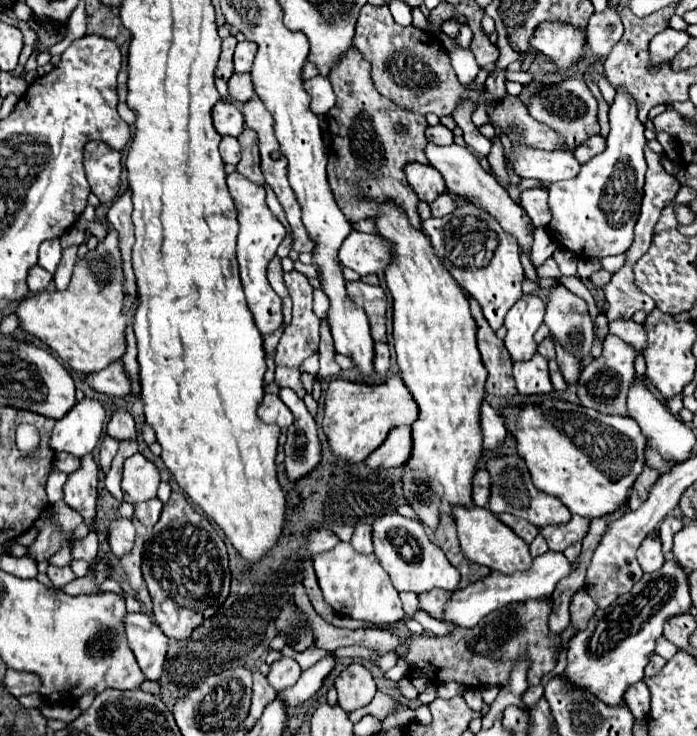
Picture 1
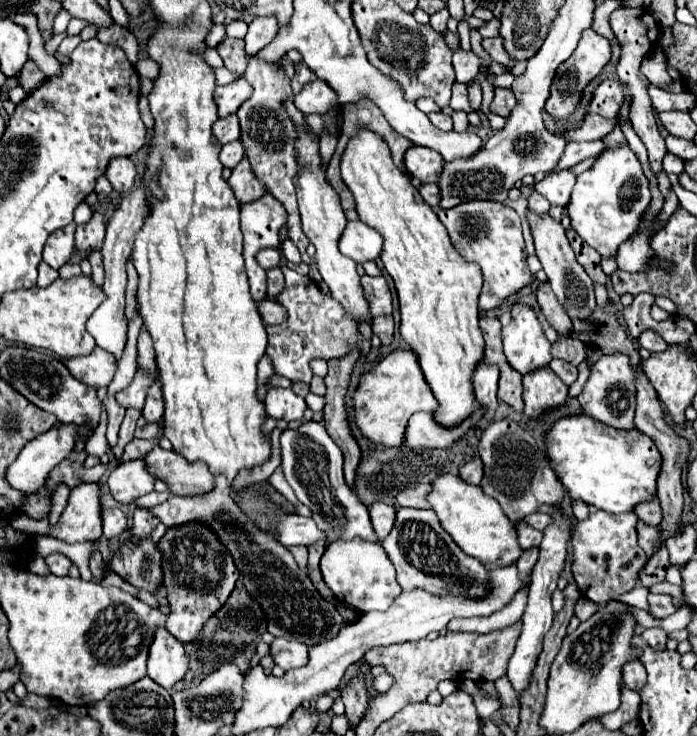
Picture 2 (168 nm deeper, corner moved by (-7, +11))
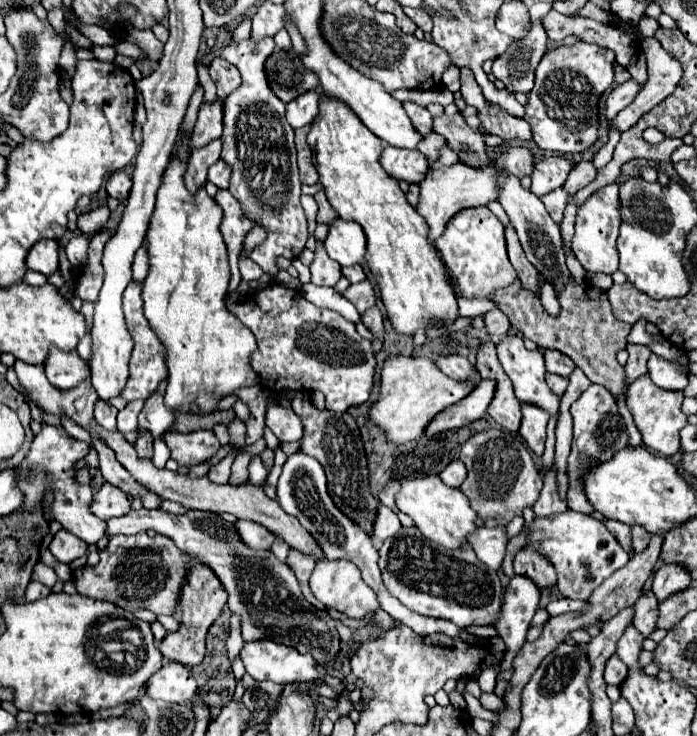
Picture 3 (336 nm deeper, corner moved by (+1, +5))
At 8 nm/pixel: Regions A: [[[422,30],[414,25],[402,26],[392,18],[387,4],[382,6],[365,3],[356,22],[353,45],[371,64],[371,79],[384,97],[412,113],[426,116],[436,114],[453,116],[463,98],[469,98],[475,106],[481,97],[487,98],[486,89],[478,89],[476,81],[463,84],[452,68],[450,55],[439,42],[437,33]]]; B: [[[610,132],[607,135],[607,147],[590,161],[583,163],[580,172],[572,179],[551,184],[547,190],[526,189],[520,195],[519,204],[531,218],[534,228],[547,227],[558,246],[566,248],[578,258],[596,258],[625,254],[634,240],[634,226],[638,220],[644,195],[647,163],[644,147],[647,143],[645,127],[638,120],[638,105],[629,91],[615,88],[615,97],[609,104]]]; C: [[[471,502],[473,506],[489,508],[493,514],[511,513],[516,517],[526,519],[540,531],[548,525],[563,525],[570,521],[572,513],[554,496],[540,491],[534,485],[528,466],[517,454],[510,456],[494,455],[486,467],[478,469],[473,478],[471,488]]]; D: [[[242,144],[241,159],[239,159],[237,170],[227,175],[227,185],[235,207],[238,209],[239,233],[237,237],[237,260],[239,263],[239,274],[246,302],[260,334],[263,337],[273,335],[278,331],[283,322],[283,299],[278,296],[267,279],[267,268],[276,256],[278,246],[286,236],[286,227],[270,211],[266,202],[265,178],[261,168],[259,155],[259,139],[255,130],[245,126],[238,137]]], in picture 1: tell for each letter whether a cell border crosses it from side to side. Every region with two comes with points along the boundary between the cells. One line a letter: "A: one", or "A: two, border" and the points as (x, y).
A: one
B: two, border (547, 190), (547, 207), (551, 215), (547, 226)
C: two, border (487, 466), (486, 469), (491, 479), (487, 507)
D: two, border (236, 170), (251, 181), (258, 182), (262, 186)

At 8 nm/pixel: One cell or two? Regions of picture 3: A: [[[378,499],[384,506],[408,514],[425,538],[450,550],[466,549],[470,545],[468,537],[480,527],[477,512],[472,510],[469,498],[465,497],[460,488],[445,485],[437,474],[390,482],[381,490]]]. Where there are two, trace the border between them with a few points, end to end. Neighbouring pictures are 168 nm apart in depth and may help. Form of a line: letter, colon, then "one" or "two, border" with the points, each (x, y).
A: two, border (401, 482), (394, 498), (395, 507)

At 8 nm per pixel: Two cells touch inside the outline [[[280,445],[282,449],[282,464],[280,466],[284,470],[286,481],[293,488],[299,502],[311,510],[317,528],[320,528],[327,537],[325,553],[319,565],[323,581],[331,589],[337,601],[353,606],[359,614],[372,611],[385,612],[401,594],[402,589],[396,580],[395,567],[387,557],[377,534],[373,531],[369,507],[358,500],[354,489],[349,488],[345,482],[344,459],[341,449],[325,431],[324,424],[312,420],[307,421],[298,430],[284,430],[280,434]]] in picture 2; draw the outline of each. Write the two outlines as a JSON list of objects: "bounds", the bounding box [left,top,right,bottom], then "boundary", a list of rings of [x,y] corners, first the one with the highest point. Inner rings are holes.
[{"bounds":[280,421,380,543],"boundary":[[[307,421],[298,430],[286,429],[280,434],[280,445],[282,449],[282,466],[284,477],[287,479],[289,486],[293,488],[297,499],[301,504],[304,504],[311,510],[312,518],[327,537],[326,543],[333,543],[334,540],[361,540],[369,541],[369,543],[380,543],[377,534],[373,531],[373,526],[370,520],[369,507],[358,500],[354,489],[349,488],[349,485],[344,479],[344,459],[341,449],[333,442],[328,432],[325,431],[322,422]]]},{"bounds":[319,538,402,614],"boundary":[[[361,538],[348,541],[334,540],[326,545],[319,569],[323,581],[337,601],[353,606],[359,614],[385,612],[402,592],[396,580],[395,567],[381,543],[369,543]]]}]

